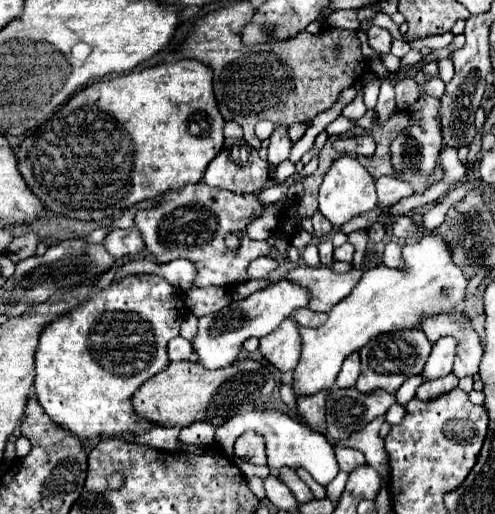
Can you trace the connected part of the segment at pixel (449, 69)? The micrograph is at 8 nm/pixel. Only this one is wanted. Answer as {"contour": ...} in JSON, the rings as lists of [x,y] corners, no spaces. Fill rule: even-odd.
{"contour":[[[448,57],[448,59],[440,59],[440,61],[438,61],[438,67],[440,67],[440,79],[442,79],[444,83],[448,83],[448,81],[452,79],[452,75],[454,75],[452,59],[450,59],[450,57]]]}

